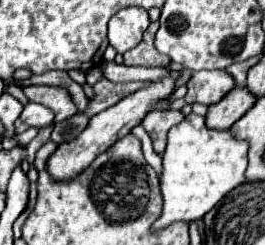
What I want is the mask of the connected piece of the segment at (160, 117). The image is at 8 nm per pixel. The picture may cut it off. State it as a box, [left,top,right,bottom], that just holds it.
[143,110,183,154]

